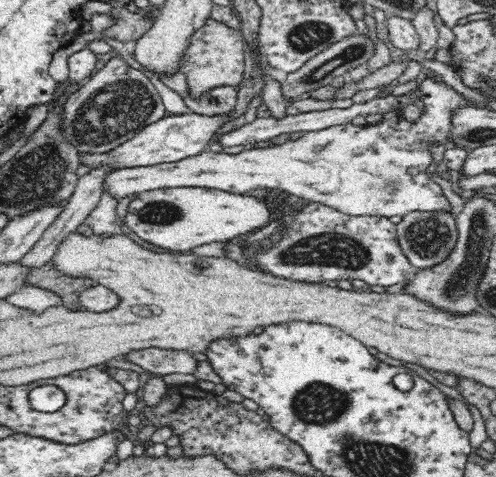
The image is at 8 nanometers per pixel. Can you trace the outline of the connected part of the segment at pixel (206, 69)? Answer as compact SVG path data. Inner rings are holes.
M207 18L205 25L191 34L188 46L180 59L178 72L186 77L189 95L199 99L203 93L217 87L235 87L243 81L243 34L215 19Z

